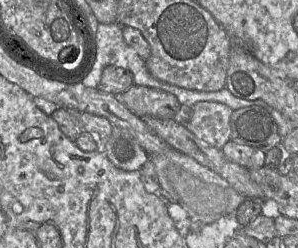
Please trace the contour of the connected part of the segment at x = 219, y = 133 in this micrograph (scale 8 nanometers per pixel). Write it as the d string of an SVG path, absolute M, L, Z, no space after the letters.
M200 101L192 106L192 117L186 127L200 140L222 149L231 140L231 115L233 110L226 104L213 101Z

